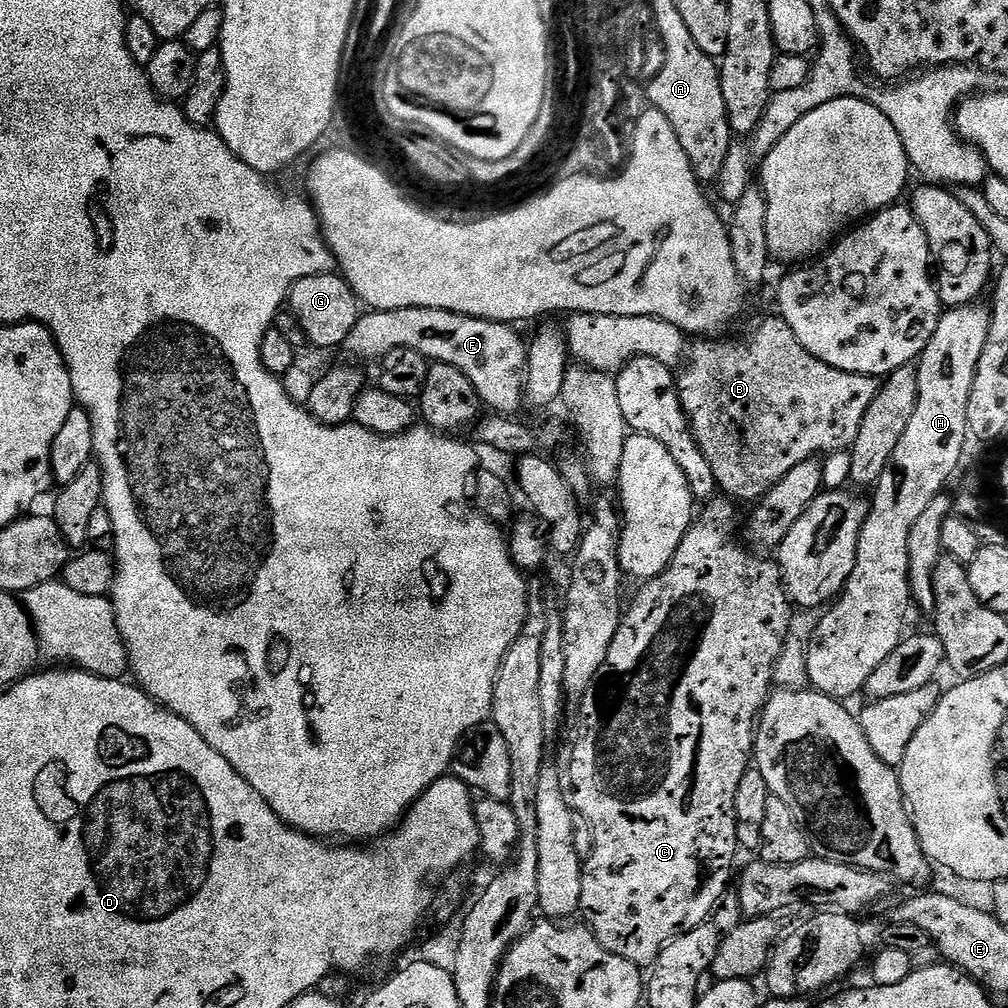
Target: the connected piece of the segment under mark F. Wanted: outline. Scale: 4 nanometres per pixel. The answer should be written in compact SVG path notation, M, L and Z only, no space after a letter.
M399 308L398 310L382 310L377 312L375 310L368 310L361 315L360 320L354 326L354 330L350 330L350 334L346 338L343 347L352 356L361 356L364 360L372 360L372 362L379 361L381 356L390 354L390 350L395 348L409 348L410 350L418 350L418 354L422 354L430 362L438 364L449 364L458 370L462 370L462 374L466 374L466 378L470 378L470 382L474 386L474 390L480 395L481 405L487 406L488 404L493 413L496 414L516 414L519 408L524 404L524 366L526 363L526 340L525 337L520 337L516 333L517 329L511 324L499 324L493 320L483 320L482 318L474 318L473 316L464 316L460 312L447 312L446 310L434 310L433 308Z

